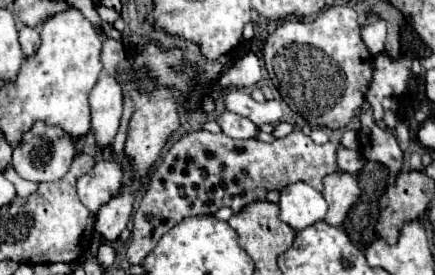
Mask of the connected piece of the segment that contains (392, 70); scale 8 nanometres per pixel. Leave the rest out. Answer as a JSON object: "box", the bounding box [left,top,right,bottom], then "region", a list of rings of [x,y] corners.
{"box":[366,53,412,121],"region":[[[406,53],[398,59],[388,59],[386,55],[376,55],[374,61],[374,77],[370,83],[370,89],[366,93],[366,101],[374,109],[374,119],[380,121],[384,115],[382,99],[402,95],[408,85],[410,77],[410,65],[412,65],[412,53]]]}

